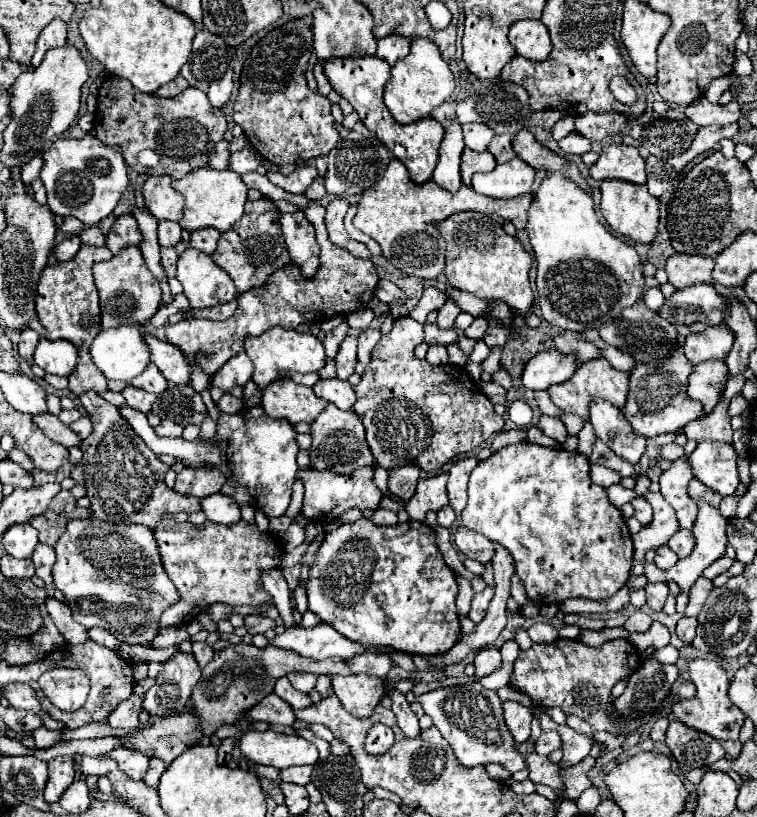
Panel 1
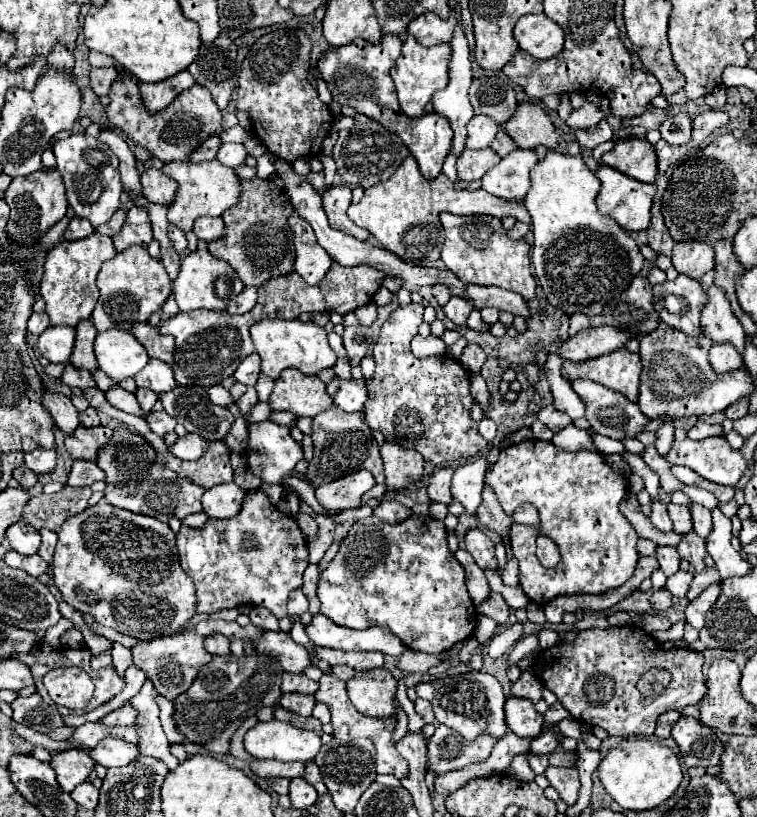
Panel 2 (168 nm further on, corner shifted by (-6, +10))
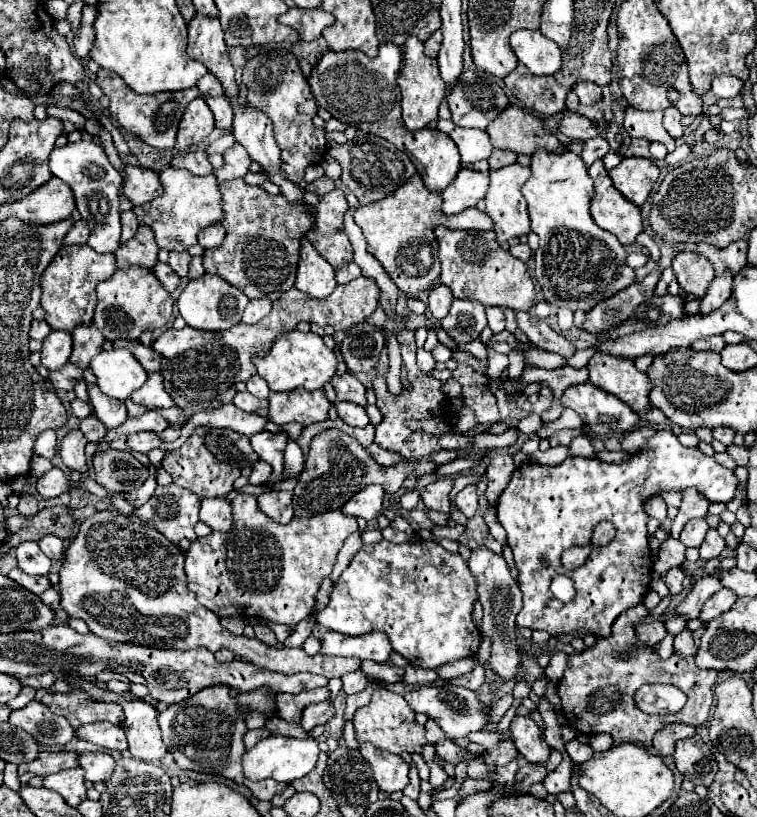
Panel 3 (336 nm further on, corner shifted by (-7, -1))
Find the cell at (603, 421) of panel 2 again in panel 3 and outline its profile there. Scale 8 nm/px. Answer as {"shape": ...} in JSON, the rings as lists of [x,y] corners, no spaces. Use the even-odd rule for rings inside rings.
{"shape":[[[579,383],[565,389],[561,403],[571,407],[591,431],[599,435],[625,435],[639,425],[639,415],[611,393],[595,389],[591,383]]]}

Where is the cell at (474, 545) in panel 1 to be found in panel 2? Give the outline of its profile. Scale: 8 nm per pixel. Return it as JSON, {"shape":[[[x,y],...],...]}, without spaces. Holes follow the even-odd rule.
{"shape":[[[482,530],[466,532],[466,550],[472,554],[474,562],[482,570],[498,570],[498,562],[494,556],[494,542]]]}

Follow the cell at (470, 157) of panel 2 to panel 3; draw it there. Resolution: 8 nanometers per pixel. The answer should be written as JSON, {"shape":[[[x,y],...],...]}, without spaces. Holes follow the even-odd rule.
{"shape":[[[461,169],[455,181],[443,189],[443,213],[453,215],[463,209],[475,207],[479,199],[485,197],[489,187],[489,173],[479,173],[471,169]]]}

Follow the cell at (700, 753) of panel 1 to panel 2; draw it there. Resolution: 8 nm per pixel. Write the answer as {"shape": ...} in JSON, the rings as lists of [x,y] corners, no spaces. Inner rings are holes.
{"shape":[[[682,716],[674,724],[672,738],[676,740],[680,754],[684,758],[684,764],[688,768],[690,766],[702,766],[702,768],[716,766],[724,750],[714,730],[690,716]]]}

